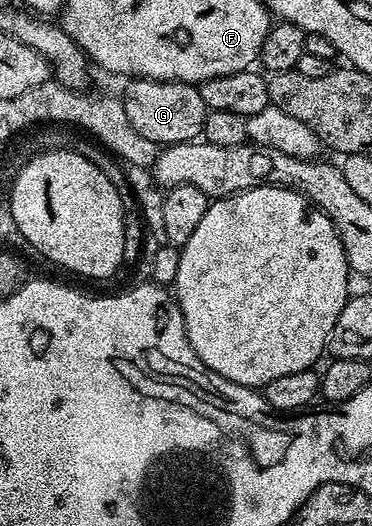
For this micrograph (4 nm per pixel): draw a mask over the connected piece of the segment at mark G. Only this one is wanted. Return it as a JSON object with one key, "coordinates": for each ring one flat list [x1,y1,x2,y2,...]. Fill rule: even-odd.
{"coordinates":[[133,78,127,83,129,86,122,93,122,101,126,108,126,120,146,140,154,140,161,147,173,146,179,142,195,142,203,135,204,121,209,108,202,100,199,89,190,82,159,82,149,78]]}

